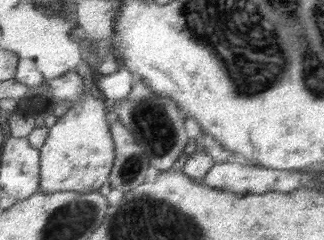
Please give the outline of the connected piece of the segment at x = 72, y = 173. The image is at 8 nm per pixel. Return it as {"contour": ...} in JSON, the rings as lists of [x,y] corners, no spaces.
{"contour":[[[87,92],[80,101],[74,103],[73,108],[51,128],[46,146],[42,148],[42,193],[96,192],[109,182],[117,163],[117,145],[104,101]]]}

